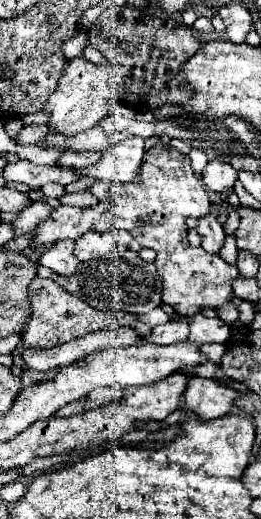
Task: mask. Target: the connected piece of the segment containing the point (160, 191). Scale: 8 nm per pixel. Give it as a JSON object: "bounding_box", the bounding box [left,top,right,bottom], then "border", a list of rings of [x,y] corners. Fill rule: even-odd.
{"bounding_box":[34,143,238,315],"border":[[[157,143],[144,156],[142,161],[142,171],[140,179],[130,185],[130,189],[122,189],[122,193],[108,193],[108,199],[98,203],[96,207],[90,209],[78,209],[70,205],[60,205],[58,209],[52,211],[50,219],[40,223],[36,227],[36,237],[34,245],[52,245],[60,239],[72,239],[76,241],[88,231],[116,231],[116,229],[128,229],[132,237],[140,243],[140,247],[152,247],[156,255],[156,269],[162,279],[164,291],[162,291],[162,301],[172,305],[178,315],[194,315],[202,311],[202,307],[212,307],[218,309],[222,305],[228,305],[234,301],[234,291],[232,283],[238,279],[238,267],[226,263],[218,253],[206,253],[202,247],[192,247],[186,239],[186,219],[188,217],[202,217],[210,211],[210,201],[208,201],[208,191],[202,185],[202,181],[194,175],[190,167],[190,159],[170,146]]]}

